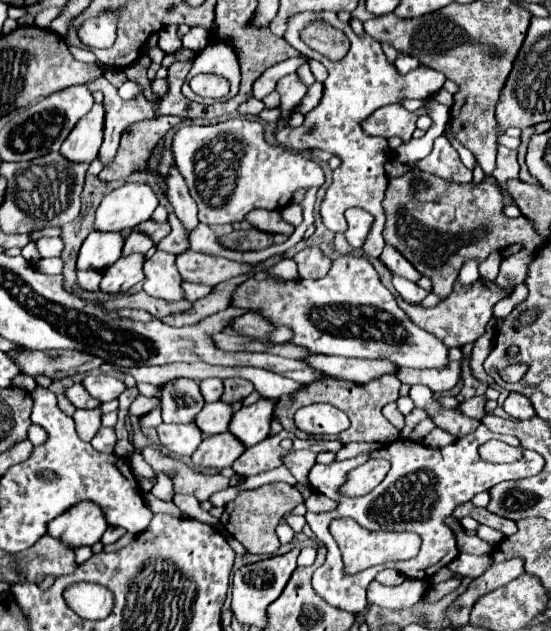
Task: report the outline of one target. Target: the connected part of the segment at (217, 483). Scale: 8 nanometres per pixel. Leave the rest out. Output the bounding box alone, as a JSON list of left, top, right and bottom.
[143,447,229,502]

